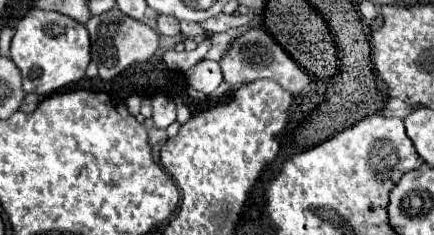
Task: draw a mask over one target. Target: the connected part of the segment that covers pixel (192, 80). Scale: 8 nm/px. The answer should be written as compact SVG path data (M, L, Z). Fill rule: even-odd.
M205 59L205 61L197 63L193 69L189 69L185 73L185 77L187 77L187 83L193 89L197 89L197 91L201 91L205 95L211 95L219 87L219 83L223 79L223 73L221 73L221 69L219 69L219 65L215 61Z

